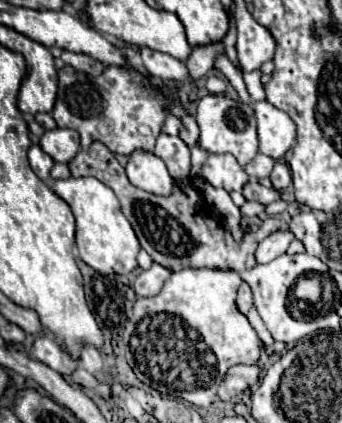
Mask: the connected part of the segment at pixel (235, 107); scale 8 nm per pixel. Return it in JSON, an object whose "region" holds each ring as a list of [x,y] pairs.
{"region":[[[206,95],[198,101],[196,121],[200,127],[198,145],[208,153],[232,153],[240,165],[246,165],[258,153],[258,137],[256,137],[256,119],[254,109],[244,105],[242,101],[234,101],[228,97],[212,97]]]}

